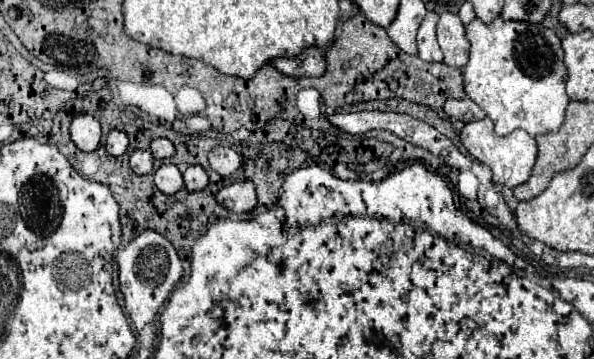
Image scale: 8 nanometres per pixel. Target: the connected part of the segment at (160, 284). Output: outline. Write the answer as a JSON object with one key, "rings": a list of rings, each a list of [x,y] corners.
{"rings":[[[154,230],[142,232],[128,246],[120,248],[116,254],[116,262],[118,262],[120,292],[124,296],[124,308],[126,308],[128,316],[132,318],[136,330],[142,332],[142,328],[146,324],[154,322],[154,316],[164,306],[174,284],[182,278],[182,274],[184,274],[182,262],[174,250],[174,246],[162,234],[158,234]]]}

